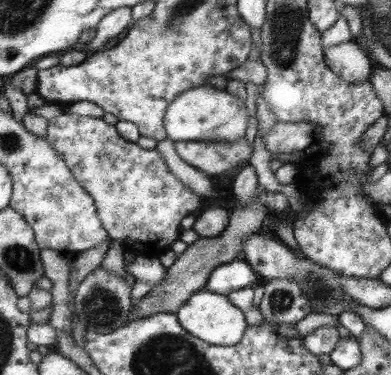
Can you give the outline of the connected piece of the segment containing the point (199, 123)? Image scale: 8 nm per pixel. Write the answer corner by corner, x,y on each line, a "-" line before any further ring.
199,85
179,94
169,107
166,108
163,124
166,138
171,142
177,141
211,141
237,142
243,139
247,128
247,106
236,96
231,96
226,89
217,89
207,85

